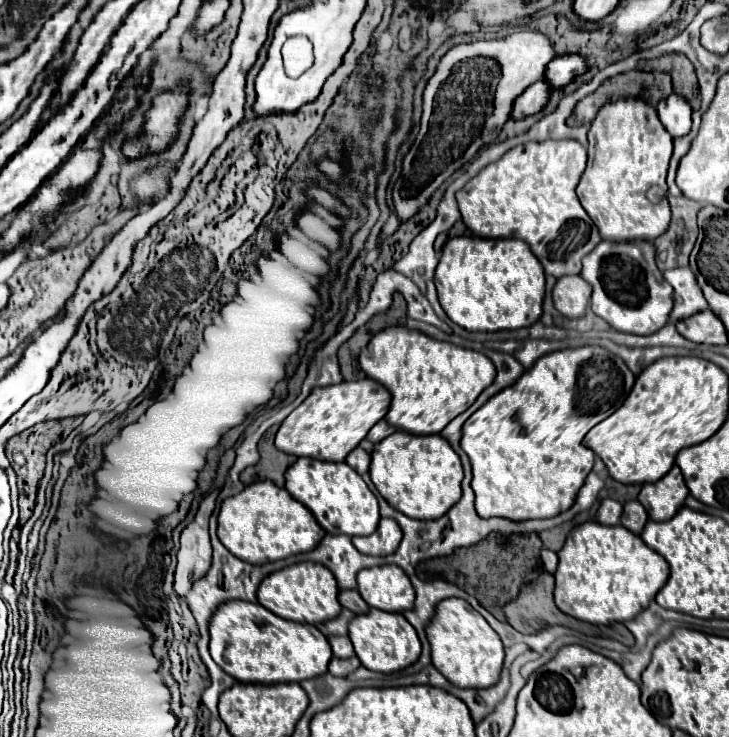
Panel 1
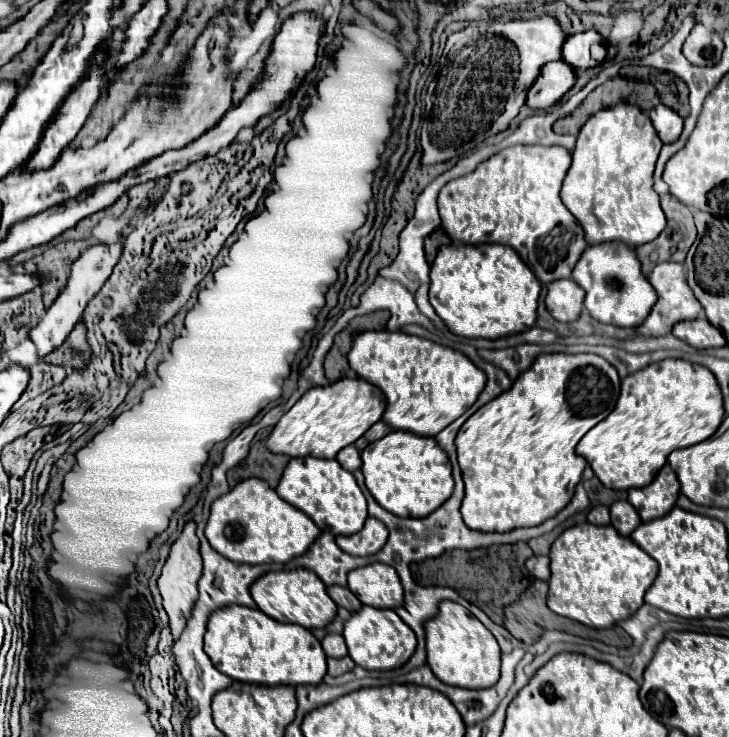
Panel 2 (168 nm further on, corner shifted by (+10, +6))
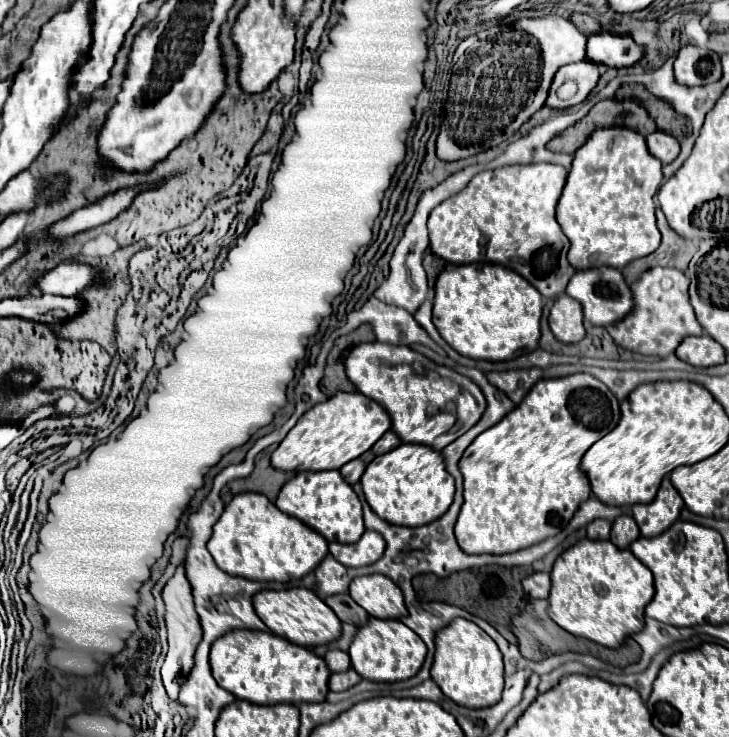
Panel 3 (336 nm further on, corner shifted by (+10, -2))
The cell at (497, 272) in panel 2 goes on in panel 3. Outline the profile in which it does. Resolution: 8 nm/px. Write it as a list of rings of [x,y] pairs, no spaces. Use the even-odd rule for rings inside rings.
[[[468,264],[454,266],[452,270],[444,270],[436,280],[436,298],[434,298],[434,324],[440,336],[462,356],[472,360],[490,360],[502,362],[512,360],[512,356],[520,356],[520,352],[532,352],[538,348],[540,340],[540,318],[542,318],[544,300],[528,280],[520,274],[502,268],[500,264]]]

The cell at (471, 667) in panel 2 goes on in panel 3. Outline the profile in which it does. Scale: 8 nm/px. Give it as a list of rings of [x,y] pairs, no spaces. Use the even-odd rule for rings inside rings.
[[[456,618],[436,634],[432,680],[440,690],[466,708],[488,708],[500,702],[504,690],[504,664],[496,642],[474,622]]]

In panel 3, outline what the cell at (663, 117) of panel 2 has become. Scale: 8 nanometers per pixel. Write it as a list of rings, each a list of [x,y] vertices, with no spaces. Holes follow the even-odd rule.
[[[656,130],[654,134],[646,136],[646,142],[648,142],[648,152],[654,158],[658,158],[662,164],[670,164],[672,160],[676,160],[676,156],[680,152],[678,140],[662,130]]]

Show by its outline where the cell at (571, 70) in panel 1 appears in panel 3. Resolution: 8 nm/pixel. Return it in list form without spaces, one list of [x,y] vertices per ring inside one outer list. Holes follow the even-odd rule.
[[[610,32],[592,34],[588,38],[588,60],[604,64],[608,68],[634,66],[642,60],[646,48],[636,44],[630,36],[612,36]]]

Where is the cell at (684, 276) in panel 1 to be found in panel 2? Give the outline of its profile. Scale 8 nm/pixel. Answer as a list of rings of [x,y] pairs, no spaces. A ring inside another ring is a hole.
[[[662,262],[662,264],[658,264],[652,270],[652,274],[648,276],[648,280],[650,280],[650,284],[654,286],[654,290],[658,294],[658,302],[652,308],[652,312],[648,314],[648,318],[638,328],[638,332],[642,336],[662,336],[662,334],[668,334],[676,322],[698,318],[698,314],[700,314],[702,308],[700,308],[700,302],[694,298],[692,288],[688,288],[686,274],[684,274],[684,270],[682,270],[680,264],[676,264],[676,262]]]

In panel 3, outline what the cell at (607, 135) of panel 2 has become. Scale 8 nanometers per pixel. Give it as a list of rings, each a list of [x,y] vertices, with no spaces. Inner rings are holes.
[[[600,128],[592,132],[586,144],[574,154],[572,170],[568,172],[564,192],[556,208],[556,220],[570,240],[568,262],[572,262],[572,268],[586,270],[612,266],[622,270],[628,262],[652,254],[660,246],[660,232],[654,216],[654,194],[660,188],[660,182],[662,164],[648,152],[644,136],[628,128]]]

